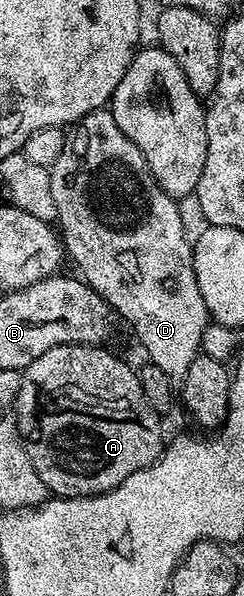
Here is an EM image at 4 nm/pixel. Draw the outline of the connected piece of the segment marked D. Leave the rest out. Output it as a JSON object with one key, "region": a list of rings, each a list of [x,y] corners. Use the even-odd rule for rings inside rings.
{"region":[[[102,108],[92,111],[84,118],[80,119],[66,131],[67,143],[65,148],[61,148],[61,156],[57,156],[55,163],[51,165],[51,179],[53,180],[53,200],[57,203],[57,230],[61,235],[61,241],[65,247],[65,254],[68,259],[75,261],[75,266],[83,281],[89,283],[100,296],[106,300],[108,306],[116,315],[119,314],[131,325],[133,333],[139,337],[139,342],[143,345],[146,357],[165,376],[169,376],[171,381],[182,383],[185,372],[189,372],[189,364],[199,357],[203,345],[203,333],[209,324],[209,315],[205,308],[205,300],[201,300],[201,288],[197,288],[197,276],[193,268],[193,246],[183,235],[183,214],[179,211],[180,203],[176,199],[170,198],[157,184],[157,180],[151,174],[149,164],[145,164],[145,156],[141,156],[141,148],[117,128],[117,120],[113,120],[110,109]]]}

